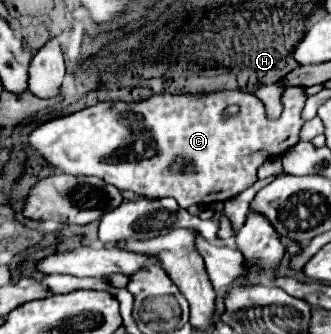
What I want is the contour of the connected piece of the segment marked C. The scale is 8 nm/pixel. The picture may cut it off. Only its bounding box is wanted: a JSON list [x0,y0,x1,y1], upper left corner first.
[27,88,305,208]

